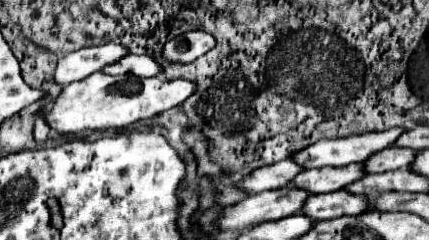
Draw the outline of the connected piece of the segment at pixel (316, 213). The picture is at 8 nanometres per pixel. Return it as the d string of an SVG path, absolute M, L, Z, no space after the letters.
M346 191L310 195L302 211L304 211L304 215L308 215L316 221L338 219L342 215L356 217L358 213L370 211L370 199L368 197L354 197L354 193L346 193Z

